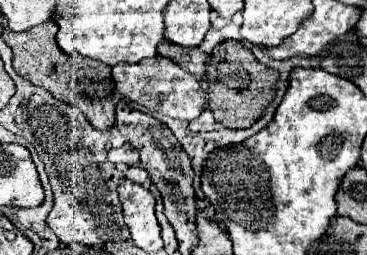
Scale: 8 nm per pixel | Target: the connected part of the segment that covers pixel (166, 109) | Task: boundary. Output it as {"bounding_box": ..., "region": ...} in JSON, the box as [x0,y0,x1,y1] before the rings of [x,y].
{"bounding_box":[112,55,206,121],"region":[[[160,55],[142,59],[138,65],[126,65],[120,63],[112,67],[112,79],[116,83],[116,91],[124,95],[124,99],[144,105],[150,111],[156,111],[160,115],[180,119],[180,121],[192,121],[202,113],[202,107],[206,103],[204,89],[198,77],[184,71],[178,63],[172,63],[170,59],[164,59]]]}

